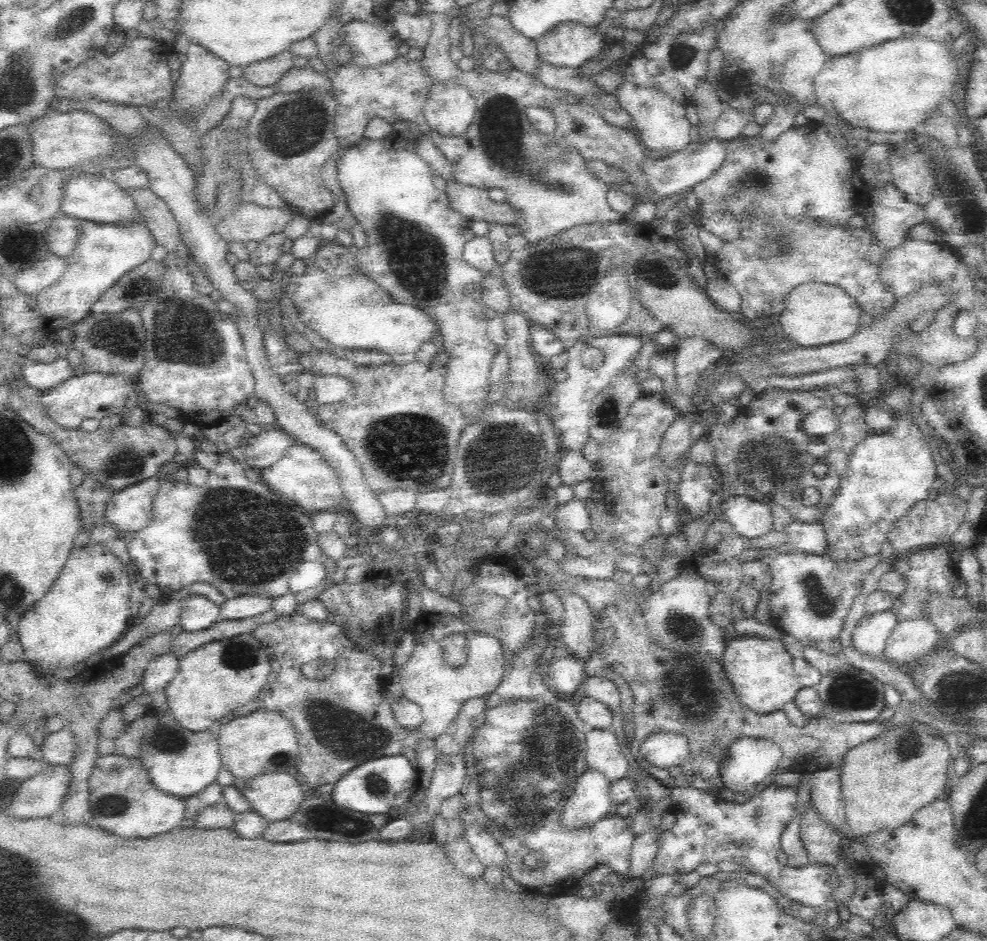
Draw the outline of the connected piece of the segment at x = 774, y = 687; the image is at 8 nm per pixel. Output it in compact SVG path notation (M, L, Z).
M740 635L726 645L721 663L738 699L758 714L770 714L782 709L786 702L794 701L802 688L801 677L793 666L793 658L781 639Z

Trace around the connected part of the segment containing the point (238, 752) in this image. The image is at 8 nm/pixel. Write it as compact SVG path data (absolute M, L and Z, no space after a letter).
M256 709L247 715L230 716L215 729L221 766L235 778L248 781L260 774L287 772L295 776L300 784L304 784L305 778L296 766L299 753L296 731L292 723L281 714Z

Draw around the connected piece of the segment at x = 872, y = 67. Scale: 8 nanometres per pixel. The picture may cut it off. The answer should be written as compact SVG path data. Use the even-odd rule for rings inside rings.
M916 36L883 42L858 54L829 58L814 77L816 104L829 116L852 124L850 127L868 128L879 135L921 128L926 114L949 100L952 94L956 64L949 47L944 42Z

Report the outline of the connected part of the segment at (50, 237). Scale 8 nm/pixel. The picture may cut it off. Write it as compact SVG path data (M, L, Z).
M57 215L47 224L46 242L49 251L66 258L74 248L79 233L78 220L67 215Z

